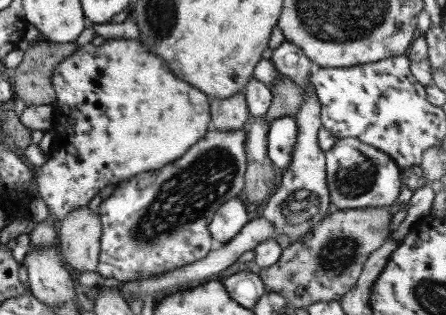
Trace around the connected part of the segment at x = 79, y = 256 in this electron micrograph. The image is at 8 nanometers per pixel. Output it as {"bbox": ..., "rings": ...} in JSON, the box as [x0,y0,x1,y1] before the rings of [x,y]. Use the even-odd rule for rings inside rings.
{"bbox":[57,206,101,275],"rings":[[[87,206],[78,207],[64,215],[57,230],[59,254],[76,271],[75,275],[95,271],[101,233],[98,215],[89,211]]]}

